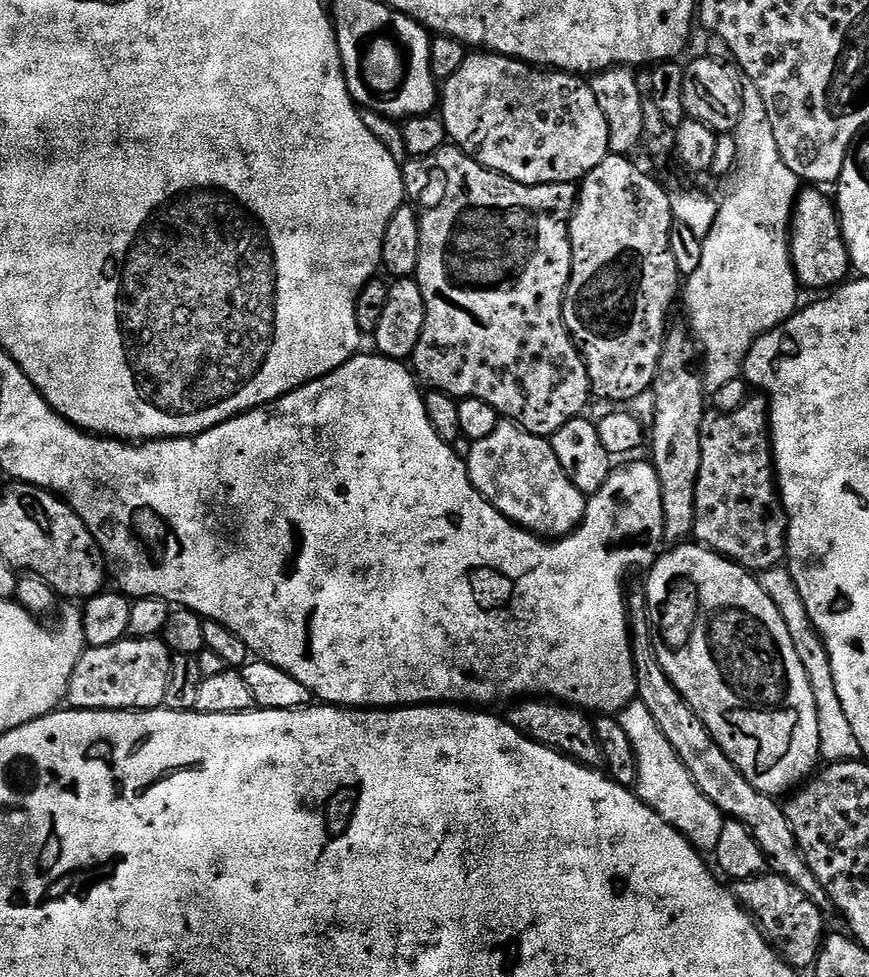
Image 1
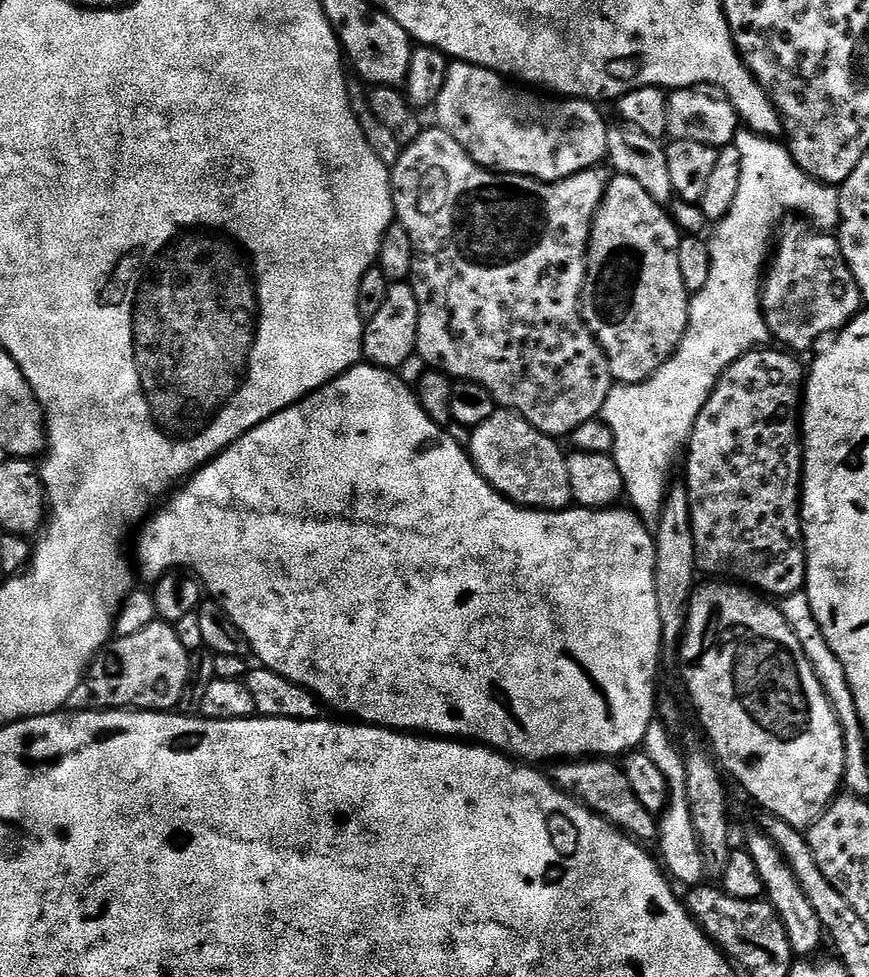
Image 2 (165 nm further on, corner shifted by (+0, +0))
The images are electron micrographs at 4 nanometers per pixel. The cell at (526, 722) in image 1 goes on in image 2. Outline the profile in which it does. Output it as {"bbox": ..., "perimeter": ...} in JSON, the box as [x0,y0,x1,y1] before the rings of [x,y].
{"bbox":[550,758,658,842],"perimeter":[[[573,758],[557,763],[550,772],[552,784],[568,796],[572,796],[578,803],[584,804],[608,820],[615,828],[625,832],[637,842],[655,841],[658,836],[658,820],[650,814],[650,810],[642,807],[634,795],[634,789],[626,778],[623,767],[612,758]]]}

